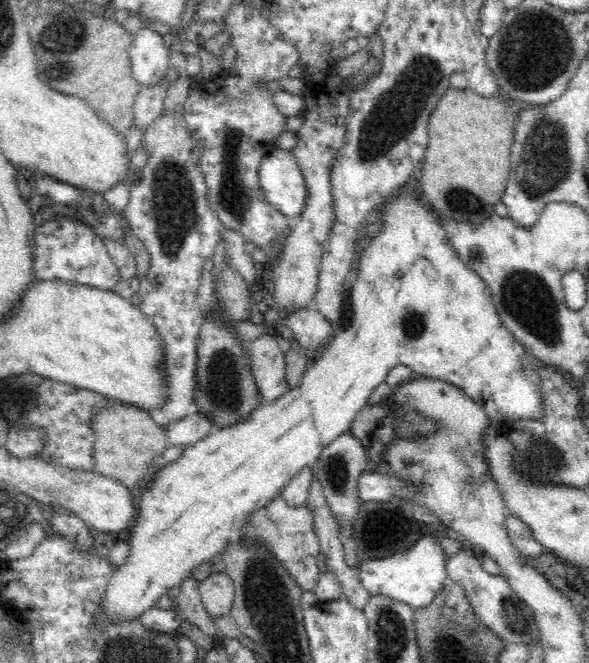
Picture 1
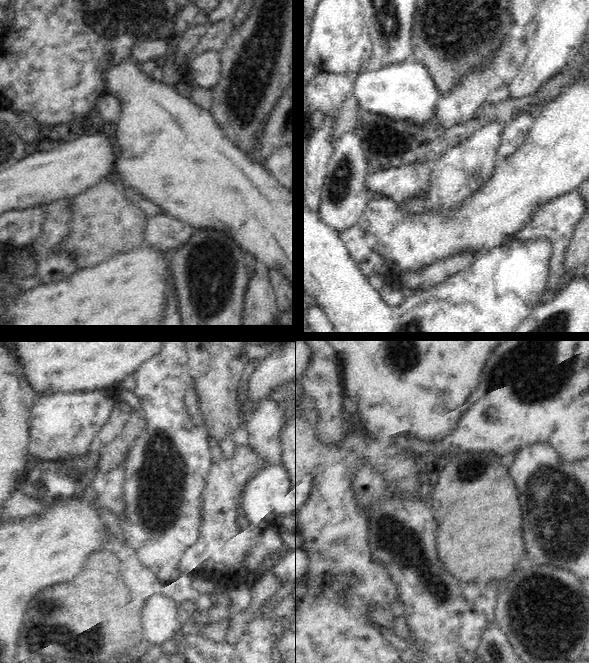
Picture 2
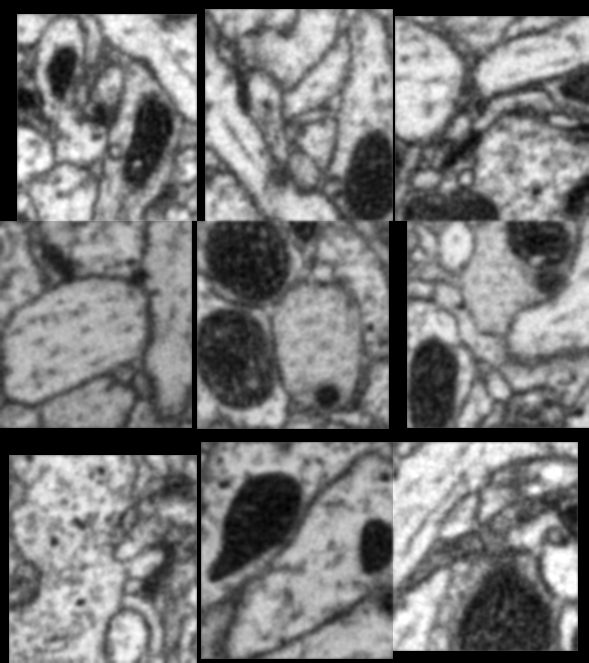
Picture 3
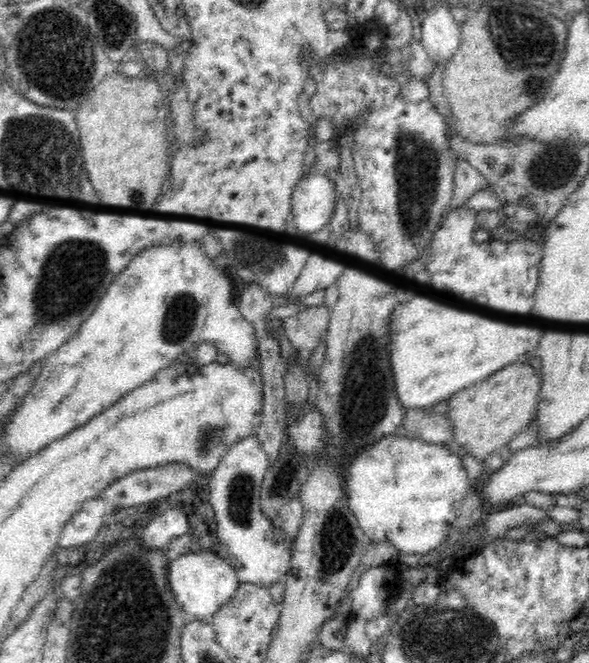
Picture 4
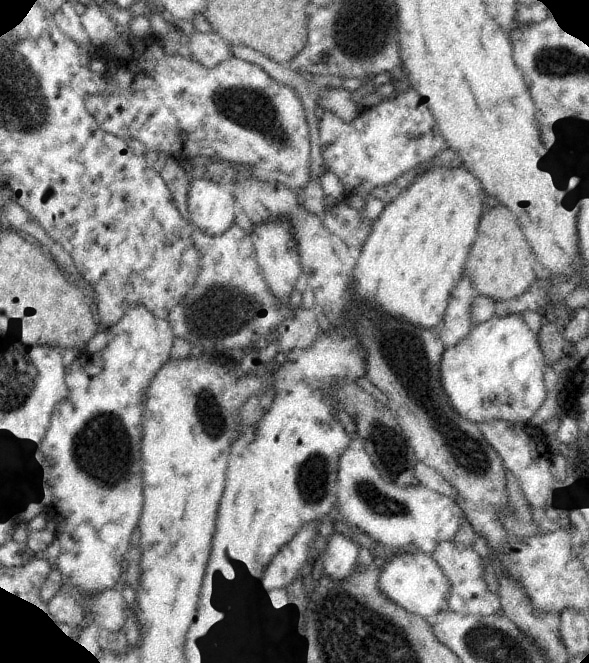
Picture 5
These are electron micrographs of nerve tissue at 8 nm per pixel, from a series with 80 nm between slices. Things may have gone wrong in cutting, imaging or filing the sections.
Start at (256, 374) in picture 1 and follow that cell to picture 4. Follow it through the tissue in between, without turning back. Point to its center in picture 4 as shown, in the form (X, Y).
(305, 331)

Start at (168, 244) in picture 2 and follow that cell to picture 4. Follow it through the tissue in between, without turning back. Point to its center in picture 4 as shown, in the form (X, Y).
(429, 425)

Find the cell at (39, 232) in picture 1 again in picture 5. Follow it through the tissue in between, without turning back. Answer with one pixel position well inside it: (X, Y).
(381, 145)

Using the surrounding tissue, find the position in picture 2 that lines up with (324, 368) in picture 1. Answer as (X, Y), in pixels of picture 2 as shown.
(323, 301)

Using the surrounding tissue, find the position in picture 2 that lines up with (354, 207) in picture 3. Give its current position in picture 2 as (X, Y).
(228, 242)

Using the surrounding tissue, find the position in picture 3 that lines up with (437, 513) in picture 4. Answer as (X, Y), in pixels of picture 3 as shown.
(438, 93)

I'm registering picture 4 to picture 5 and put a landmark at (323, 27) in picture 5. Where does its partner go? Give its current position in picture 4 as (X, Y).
(524, 142)

